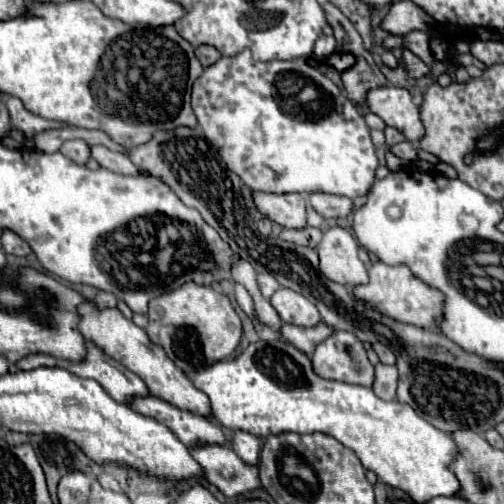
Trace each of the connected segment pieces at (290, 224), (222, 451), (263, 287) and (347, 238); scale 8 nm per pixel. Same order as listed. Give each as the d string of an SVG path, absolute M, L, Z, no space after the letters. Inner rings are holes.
M254 192L256 208L280 224L282 228L304 230L306 222L306 198L302 194L266 194Z
M204 444L190 448L190 452L204 468L206 480L212 482L226 498L234 498L260 488L258 468L242 462L230 446Z
M258 274L258 286L266 300L280 288L280 284L276 282L276 278L272 278L272 274Z
M330 226L318 244L318 254L328 280L342 286L368 284L368 268L358 258L358 244L346 228Z

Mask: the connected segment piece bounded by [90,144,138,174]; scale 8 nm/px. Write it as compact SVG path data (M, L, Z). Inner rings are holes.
M98 144L90 146L90 154L100 166L104 166L112 172L118 172L118 174L136 174L138 172L138 168L130 162L128 156L124 156L120 152L112 152L106 146L98 146Z

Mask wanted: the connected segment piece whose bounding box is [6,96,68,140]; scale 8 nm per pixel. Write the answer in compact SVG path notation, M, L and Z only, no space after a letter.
M10 96L10 98L6 100L6 108L8 108L8 112L10 112L10 122L12 122L12 126L14 126L16 130L20 130L28 140L32 140L38 132L44 132L44 130L50 130L50 128L64 128L64 126L68 126L68 124L62 124L62 122L46 120L46 118L42 118L42 116L38 116L38 114L32 114L32 112L26 110L24 104L22 104L18 98L14 98L14 96Z

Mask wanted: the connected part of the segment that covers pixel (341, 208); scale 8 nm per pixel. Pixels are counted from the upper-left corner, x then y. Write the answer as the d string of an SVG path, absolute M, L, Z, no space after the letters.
M314 192L314 194L308 194L308 202L326 220L344 218L344 216L348 216L352 212L352 200L342 198L342 196L334 196L334 194Z

